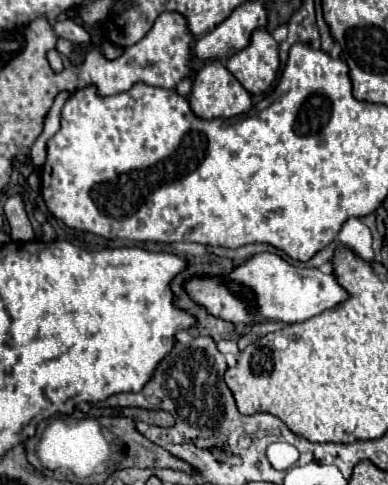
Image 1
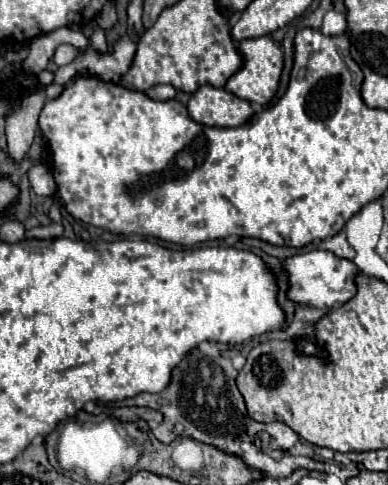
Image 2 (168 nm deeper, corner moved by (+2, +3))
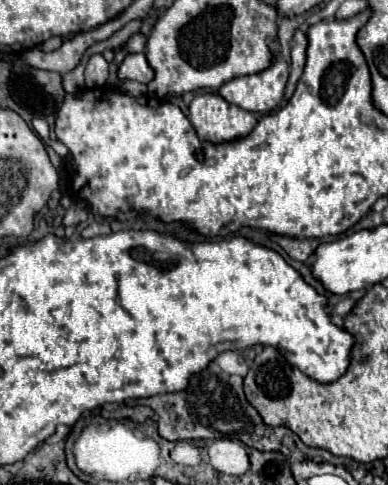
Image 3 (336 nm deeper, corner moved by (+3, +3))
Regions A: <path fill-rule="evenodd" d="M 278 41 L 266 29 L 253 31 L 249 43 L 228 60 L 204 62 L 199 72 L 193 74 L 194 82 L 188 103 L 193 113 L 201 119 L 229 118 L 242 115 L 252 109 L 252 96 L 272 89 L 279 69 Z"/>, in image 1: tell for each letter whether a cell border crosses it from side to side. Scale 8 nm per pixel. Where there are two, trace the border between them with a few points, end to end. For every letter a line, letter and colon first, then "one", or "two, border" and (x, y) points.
A: two, border (225, 61), (225, 67), (252, 95)

